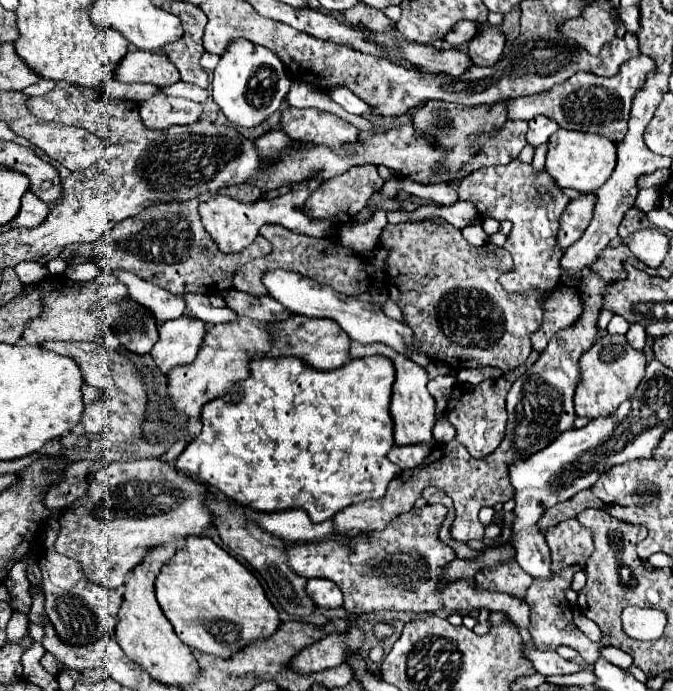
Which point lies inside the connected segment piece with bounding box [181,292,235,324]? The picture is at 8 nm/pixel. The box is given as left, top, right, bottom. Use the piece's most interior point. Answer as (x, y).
(199, 304)

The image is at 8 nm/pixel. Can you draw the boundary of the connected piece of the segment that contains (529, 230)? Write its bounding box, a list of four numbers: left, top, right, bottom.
[457,158,571,292]

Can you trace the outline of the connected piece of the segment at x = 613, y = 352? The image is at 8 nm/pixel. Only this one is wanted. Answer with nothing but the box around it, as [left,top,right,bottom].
[575,336,645,416]

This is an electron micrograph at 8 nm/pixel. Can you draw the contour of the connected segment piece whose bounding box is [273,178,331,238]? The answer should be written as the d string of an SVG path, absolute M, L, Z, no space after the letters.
M311 178L311 180L305 180L305 182L291 184L289 186L291 192L273 200L273 204L275 204L275 224L281 224L289 230L295 230L295 232L301 232L301 234L307 234L307 236L325 238L329 234L331 224L327 224L325 220L323 222L313 222L313 220L307 220L303 216L305 200L321 184L323 184L321 178Z

